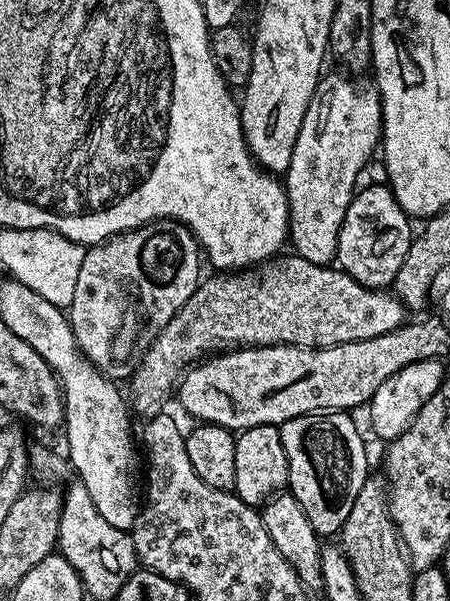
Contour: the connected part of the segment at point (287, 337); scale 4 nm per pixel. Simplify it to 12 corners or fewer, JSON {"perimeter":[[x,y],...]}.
{"perimeter":[[275,256],[199,284],[129,378],[149,419],[227,347],[396,331],[393,292]]}

